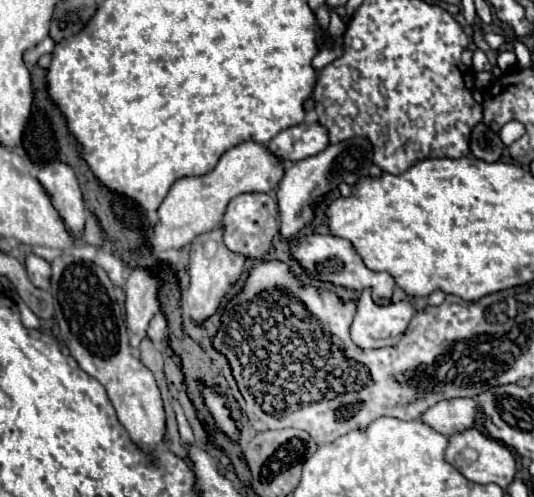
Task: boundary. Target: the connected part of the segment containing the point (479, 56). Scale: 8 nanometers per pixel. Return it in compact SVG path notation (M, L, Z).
M476 49L476 51L474 51L473 54L472 69L474 69L475 72L476 72L476 65L478 65L477 70L492 72L493 66L489 62L486 54L480 49Z

